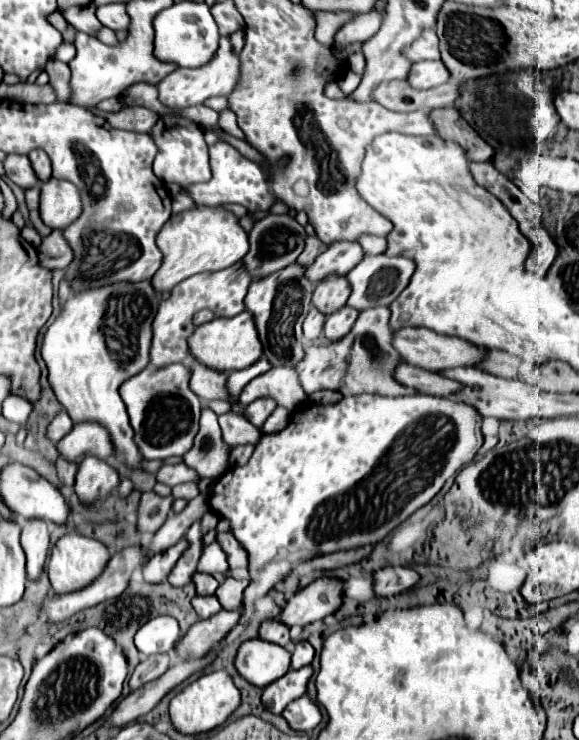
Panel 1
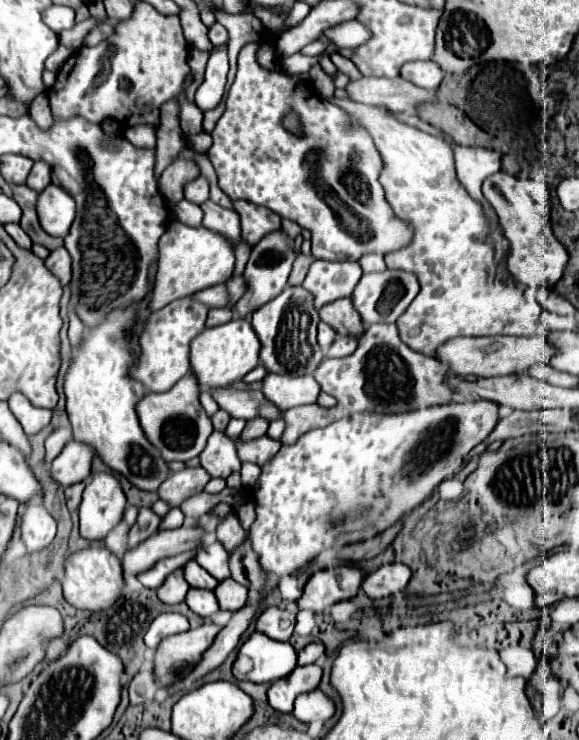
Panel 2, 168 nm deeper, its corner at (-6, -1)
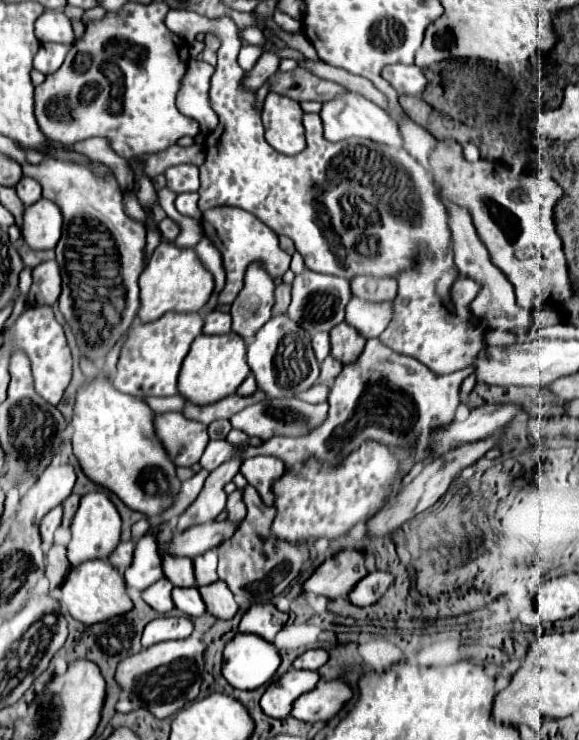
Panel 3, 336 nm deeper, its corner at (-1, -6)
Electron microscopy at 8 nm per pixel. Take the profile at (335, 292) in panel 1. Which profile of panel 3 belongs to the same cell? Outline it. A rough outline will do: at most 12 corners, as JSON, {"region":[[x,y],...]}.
{"region":[[347,322],[335,326],[331,356],[343,366],[361,356],[365,338]]}

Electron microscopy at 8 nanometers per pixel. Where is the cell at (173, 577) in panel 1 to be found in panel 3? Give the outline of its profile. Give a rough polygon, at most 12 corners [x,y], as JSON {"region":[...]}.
{"region":[[167,578],[157,580],[141,598],[157,612],[173,610]]}

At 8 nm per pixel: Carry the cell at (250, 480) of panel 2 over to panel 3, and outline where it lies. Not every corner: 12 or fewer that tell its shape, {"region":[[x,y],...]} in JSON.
{"region":[[243,488],[247,516],[215,548],[219,578],[251,604],[279,596],[309,558],[273,540],[277,512]]}

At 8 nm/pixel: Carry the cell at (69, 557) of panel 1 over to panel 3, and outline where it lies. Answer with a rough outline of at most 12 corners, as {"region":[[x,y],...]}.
{"region":[[107,560],[71,568],[63,606],[85,626],[129,612],[123,576]]}

